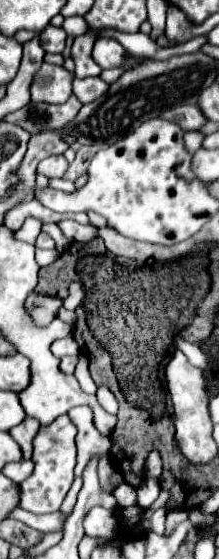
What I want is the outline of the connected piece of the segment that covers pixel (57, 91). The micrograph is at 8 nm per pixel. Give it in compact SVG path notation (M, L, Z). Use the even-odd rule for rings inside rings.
M43 64L41 70L33 78L31 100L33 102L63 104L73 96L71 82L73 82L73 72L65 70L63 66Z

